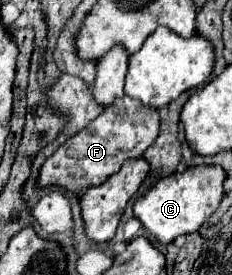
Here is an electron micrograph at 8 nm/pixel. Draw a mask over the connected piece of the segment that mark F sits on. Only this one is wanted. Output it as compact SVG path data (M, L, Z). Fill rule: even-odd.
M127 95L121 99L115 99L115 103L105 107L105 111L93 123L89 123L83 131L79 131L65 145L61 145L43 163L39 181L41 185L55 183L75 195L83 195L87 187L101 185L109 175L117 173L123 161L141 157L145 149L151 143L155 143L159 135L159 127L161 127L161 117L155 107L145 107L143 103Z

